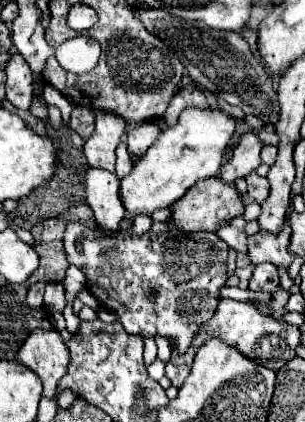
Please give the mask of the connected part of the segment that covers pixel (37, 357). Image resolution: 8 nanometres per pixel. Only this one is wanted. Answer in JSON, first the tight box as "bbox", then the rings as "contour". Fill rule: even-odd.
{"bbox":[18,330,68,400],"contour":[[[34,330],[22,344],[18,362],[34,370],[44,384],[44,396],[56,400],[58,380],[68,370],[68,348],[56,330]]]}

